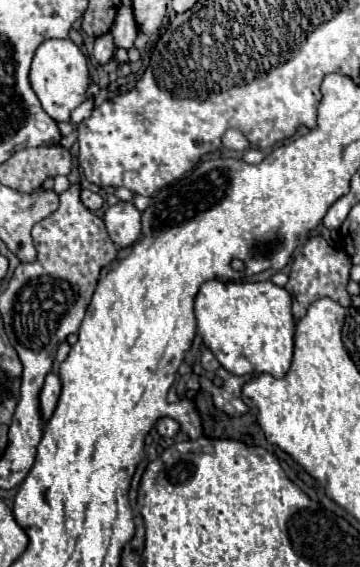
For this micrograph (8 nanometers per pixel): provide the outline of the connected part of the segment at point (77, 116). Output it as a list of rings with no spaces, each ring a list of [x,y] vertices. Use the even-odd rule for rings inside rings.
[[[89,97],[89,99],[85,99],[85,101],[73,111],[71,121],[73,121],[73,123],[81,123],[83,119],[87,119],[87,117],[91,115],[91,111],[93,111],[93,99]]]

